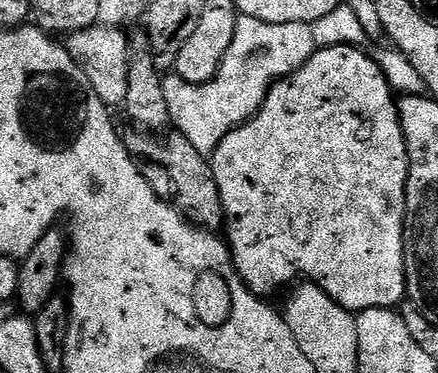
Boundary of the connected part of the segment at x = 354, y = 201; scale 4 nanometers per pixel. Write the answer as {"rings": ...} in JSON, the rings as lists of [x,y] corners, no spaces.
{"rings":[[[324,46],[315,49],[314,55],[294,74],[287,74],[286,77],[279,78],[277,84],[268,92],[264,104],[254,117],[248,119],[244,125],[237,126],[232,132],[228,132],[228,136],[224,136],[224,140],[220,140],[220,144],[214,149],[212,155],[212,165],[214,167],[214,175],[216,176],[216,188],[220,188],[220,200],[222,201],[222,213],[224,215],[224,238],[230,247],[230,255],[234,258],[234,266],[238,269],[239,276],[246,281],[246,285],[249,286],[255,294],[259,296],[270,296],[266,294],[276,293],[281,286],[287,285],[286,287],[289,287],[299,280],[309,280],[313,282],[314,285],[319,286],[328,296],[332,296],[332,300],[336,300],[336,304],[340,304],[344,309],[351,312],[371,310],[377,306],[388,310],[397,307],[399,303],[407,297],[404,224],[406,223],[406,181],[408,180],[408,168],[410,167],[408,164],[408,152],[406,151],[406,141],[404,140],[402,125],[398,119],[398,103],[396,101],[395,91],[391,90],[388,80],[384,76],[384,72],[380,72],[377,62],[374,61],[373,57],[371,57],[367,51],[358,50],[355,46]]]}

